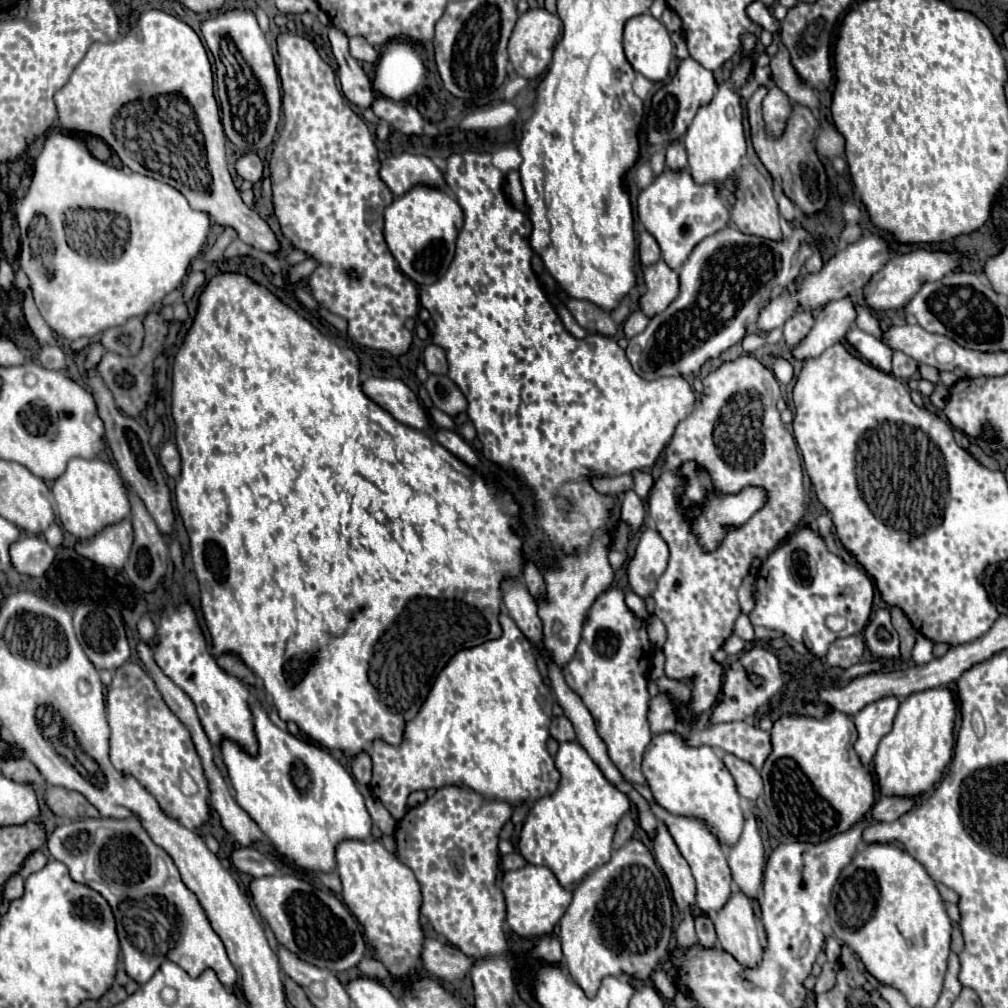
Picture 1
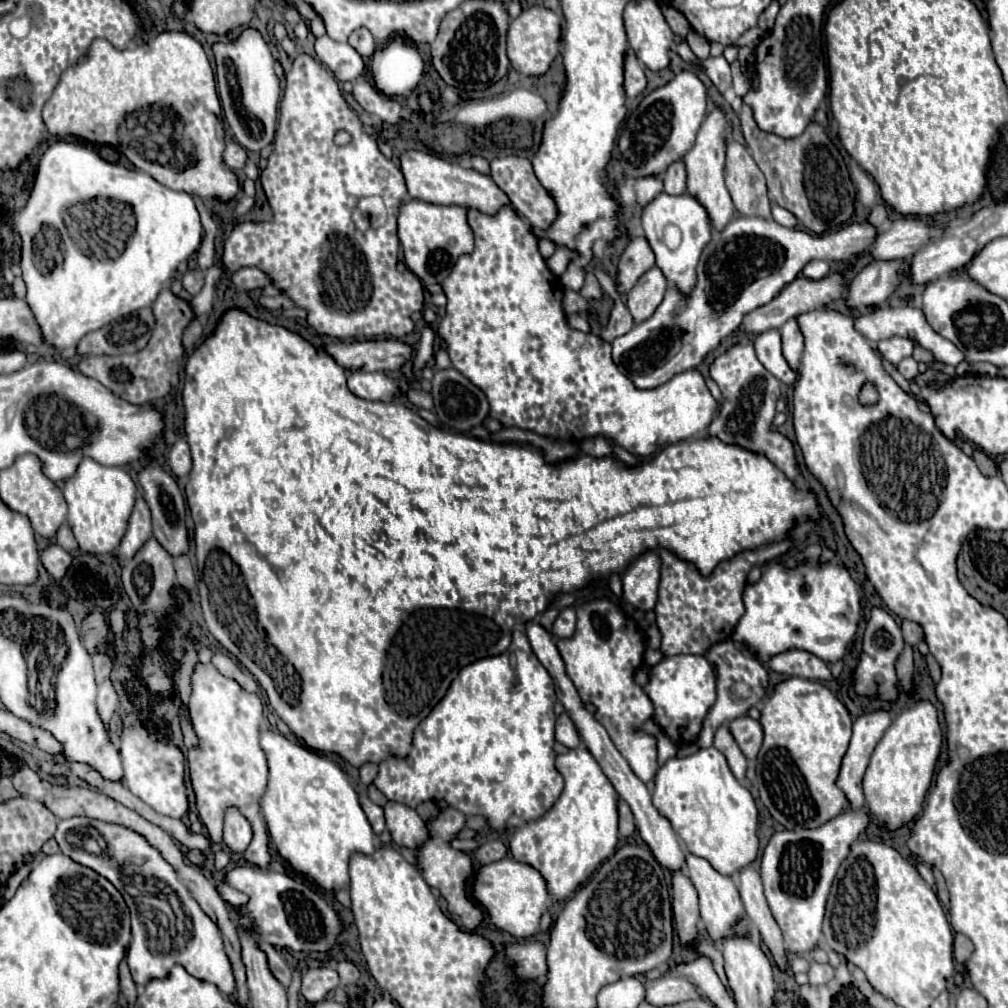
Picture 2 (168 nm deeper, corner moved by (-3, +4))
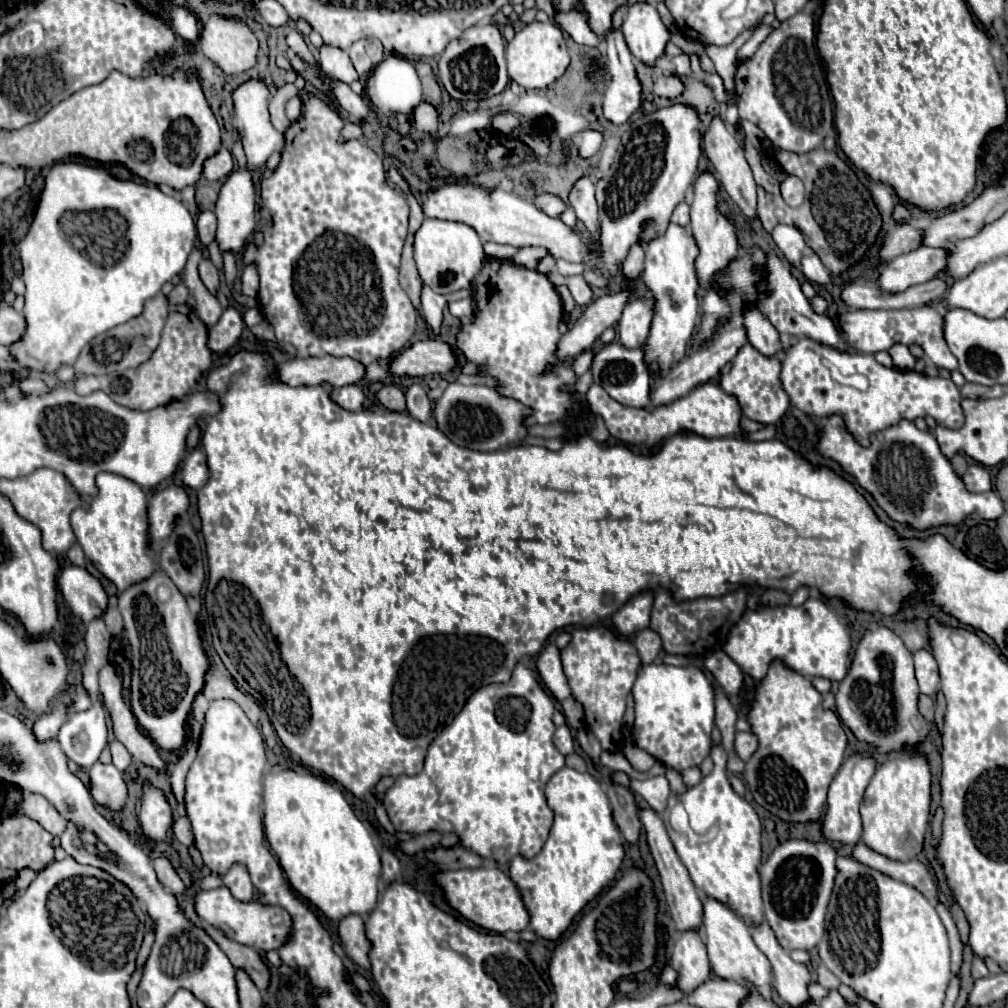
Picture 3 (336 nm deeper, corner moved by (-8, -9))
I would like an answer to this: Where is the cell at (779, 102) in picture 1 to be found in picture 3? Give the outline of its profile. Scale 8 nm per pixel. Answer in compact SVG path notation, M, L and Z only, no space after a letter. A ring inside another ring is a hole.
M797 12L789 20L781 22L779 28L771 32L771 36L757 48L755 56L737 66L735 74L735 90L737 90L737 106L739 116L749 120L757 128L765 132L765 136L781 150L805 154L823 144L823 138L833 130L833 106L829 96L829 86L825 80L823 64L819 60L815 48L815 20L811 14Z

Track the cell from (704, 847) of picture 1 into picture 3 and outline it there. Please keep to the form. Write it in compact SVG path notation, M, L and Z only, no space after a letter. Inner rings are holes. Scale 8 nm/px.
M703 896L703 932L709 962L717 976L739 982L743 986L763 988L771 984L771 966L767 956L753 942L747 922L729 904L719 902L711 896Z

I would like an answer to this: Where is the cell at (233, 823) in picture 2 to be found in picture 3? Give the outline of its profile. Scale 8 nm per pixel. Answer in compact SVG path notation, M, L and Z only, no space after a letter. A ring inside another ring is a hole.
M235 864L225 876L223 876L223 884L233 892L235 898L239 900L251 900L255 896L249 872L243 864Z

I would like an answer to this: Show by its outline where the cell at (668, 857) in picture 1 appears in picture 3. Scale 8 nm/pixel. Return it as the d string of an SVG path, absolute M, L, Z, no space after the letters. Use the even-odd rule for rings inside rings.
M699 930L679 932L679 938L673 944L671 968L679 974L679 988L691 992L711 976L711 966L705 950L705 942Z

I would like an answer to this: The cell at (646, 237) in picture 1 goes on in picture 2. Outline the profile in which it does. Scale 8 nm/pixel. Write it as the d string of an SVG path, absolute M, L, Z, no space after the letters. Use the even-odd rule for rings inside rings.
M644 237L630 241L618 261L618 271L616 271L618 293L620 295L628 293L636 285L640 275L646 273L650 267L654 267L654 253L648 241Z

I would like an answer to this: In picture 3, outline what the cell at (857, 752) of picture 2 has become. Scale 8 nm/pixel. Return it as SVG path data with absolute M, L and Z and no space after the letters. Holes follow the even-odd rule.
M853 752L839 768L835 780L829 786L829 794L827 794L827 816L823 820L823 834L825 838L829 838L831 842L841 842L841 844L857 844L861 834L863 834L863 826L861 826L861 816L859 816L859 804L863 798L863 792L871 780L871 776L875 774L877 768L877 760L871 756L863 756L861 752Z

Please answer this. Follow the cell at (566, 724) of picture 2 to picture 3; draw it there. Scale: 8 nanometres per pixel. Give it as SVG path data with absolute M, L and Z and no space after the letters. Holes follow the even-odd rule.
M567 724L559 726L555 730L555 748L559 748L559 752L563 756L569 756L569 754L575 752L575 738L573 738L573 732Z

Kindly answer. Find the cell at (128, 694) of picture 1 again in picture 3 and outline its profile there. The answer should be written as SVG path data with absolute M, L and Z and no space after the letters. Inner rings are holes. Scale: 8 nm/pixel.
M149 780L143 782L139 822L141 822L143 834L151 842L161 842L173 826L173 814L171 814L171 806L165 792L153 786Z

